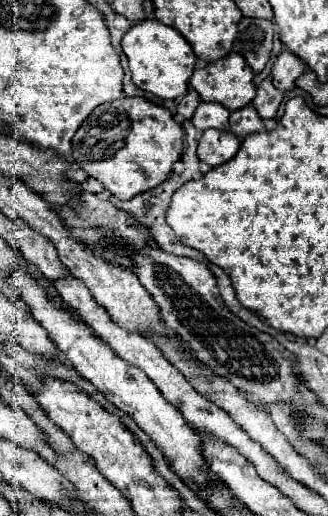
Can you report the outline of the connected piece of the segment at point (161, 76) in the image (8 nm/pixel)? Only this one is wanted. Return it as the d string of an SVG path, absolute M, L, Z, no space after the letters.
M141 20L135 22L121 40L123 52L129 60L129 70L133 76L133 84L145 92L151 92L159 98L175 100L185 96L189 90L189 78L195 70L195 54L193 48L175 32L175 28L161 24L159 20Z

